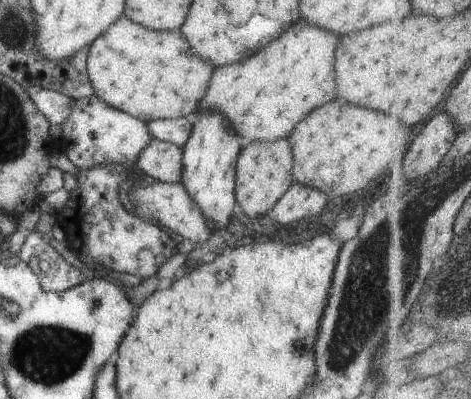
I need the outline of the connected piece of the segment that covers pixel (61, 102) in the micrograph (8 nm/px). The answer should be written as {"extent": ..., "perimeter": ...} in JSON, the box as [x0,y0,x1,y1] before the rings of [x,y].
{"extent":[25,87,75,125],"perimeter":[[[35,87],[25,88],[38,112],[45,116],[51,125],[60,125],[69,116],[75,102],[69,95]]]}

